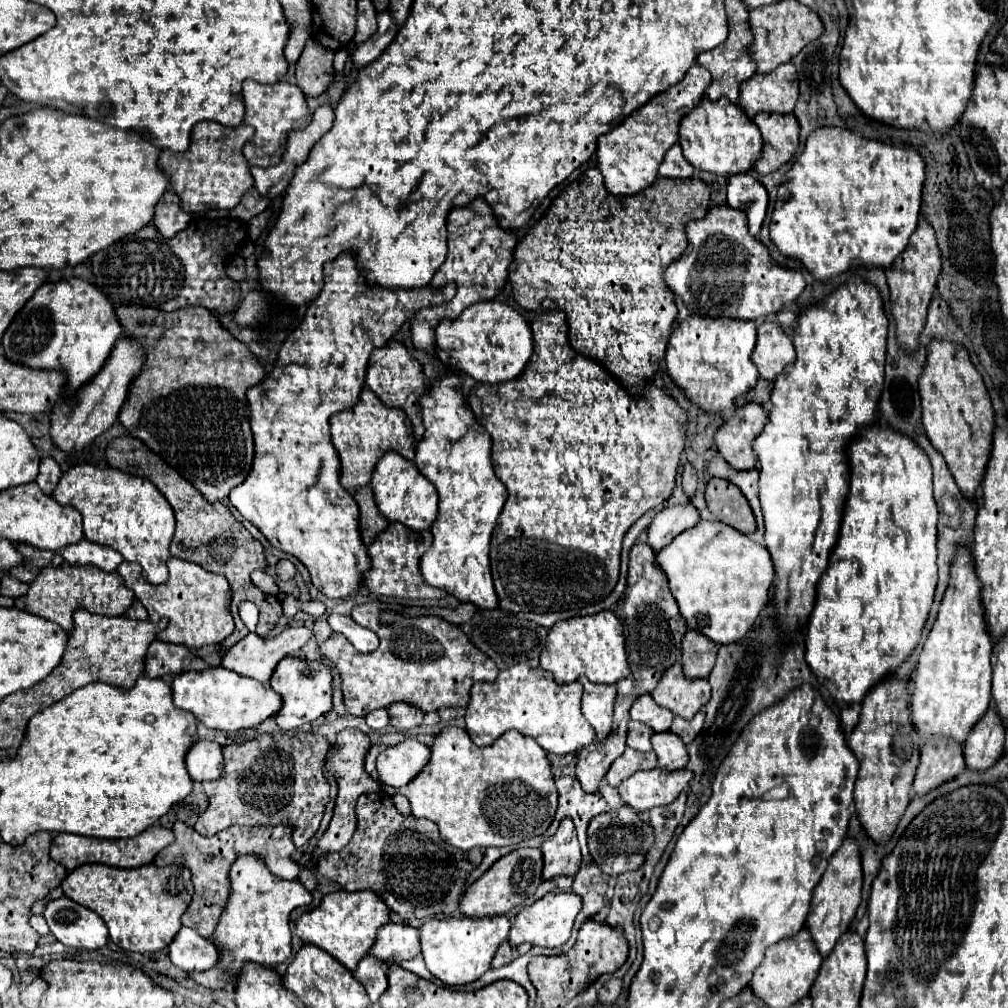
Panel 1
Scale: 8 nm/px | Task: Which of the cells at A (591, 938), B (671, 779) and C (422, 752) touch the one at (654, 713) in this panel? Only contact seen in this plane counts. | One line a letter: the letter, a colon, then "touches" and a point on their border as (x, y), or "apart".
A: apart
B: apart
C: apart

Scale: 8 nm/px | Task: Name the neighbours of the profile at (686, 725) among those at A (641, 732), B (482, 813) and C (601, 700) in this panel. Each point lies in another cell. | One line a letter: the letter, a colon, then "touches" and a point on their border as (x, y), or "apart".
A: apart
B: apart
C: apart

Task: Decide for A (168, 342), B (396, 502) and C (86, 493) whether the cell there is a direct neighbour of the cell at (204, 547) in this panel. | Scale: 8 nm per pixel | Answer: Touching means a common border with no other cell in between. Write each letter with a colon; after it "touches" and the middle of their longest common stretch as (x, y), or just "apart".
A: touches (173, 468)
B: apart
C: touches (159, 492)

